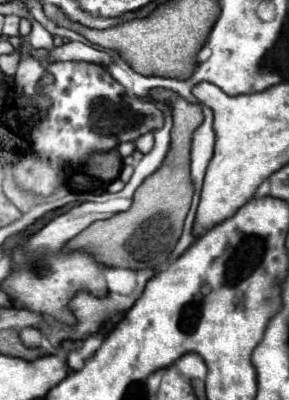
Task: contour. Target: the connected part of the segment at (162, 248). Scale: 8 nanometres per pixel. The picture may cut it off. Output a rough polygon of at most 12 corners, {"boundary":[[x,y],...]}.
{"boundary":[[200,104],[172,108],[170,150],[132,206],[96,220],[62,252],[102,266],[164,268],[192,202],[190,140]]}

